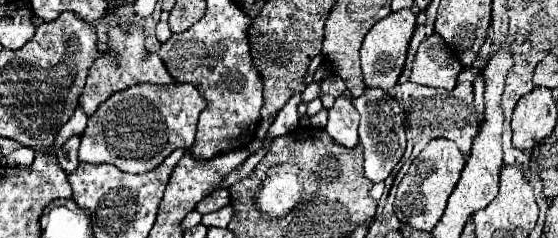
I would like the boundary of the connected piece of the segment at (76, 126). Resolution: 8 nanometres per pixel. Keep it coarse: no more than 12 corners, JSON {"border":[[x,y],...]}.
{"border":[[82,108],[62,126],[56,138],[56,150],[70,136],[82,136],[88,116]]}

